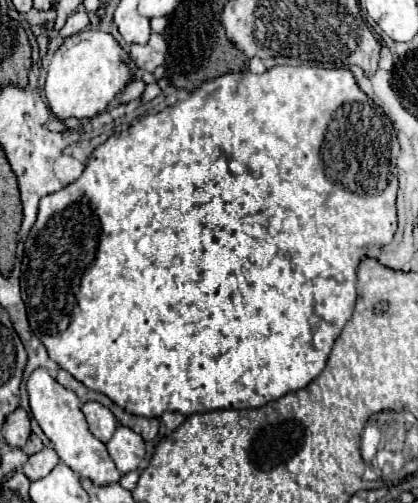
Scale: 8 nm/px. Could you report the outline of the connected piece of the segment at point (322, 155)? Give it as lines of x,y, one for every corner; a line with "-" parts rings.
274,66
264,73
252,73
248,69
242,72
228,72
214,80
204,82
188,100
178,102
174,106
168,106
162,112
150,114
136,124
132,124
126,132
110,136
104,144
100,144
88,158
88,164
82,172
82,176
64,186
60,192
48,194
40,200
38,218
34,228
30,230
26,238
24,258
22,258
22,300
26,304
28,322
36,338
44,344
50,358
68,374
72,374
78,382
82,382
86,388
106,394
114,404
124,408
128,414
144,416
144,418
160,418
164,412
180,412
184,416
212,412
212,410
244,410
244,408
260,408
268,404
270,400
278,400
284,394
292,390
306,388
326,366
326,360
330,356
330,350
340,336
344,324
350,320
354,302
356,302
356,268
362,256
366,256
368,248
374,244
388,244
392,242
392,236
396,232
396,190
398,190
398,174
394,164
394,146
396,146
396,134
392,128
392,122
384,114
380,106
376,106
358,86
350,70
346,68
310,68
310,66

